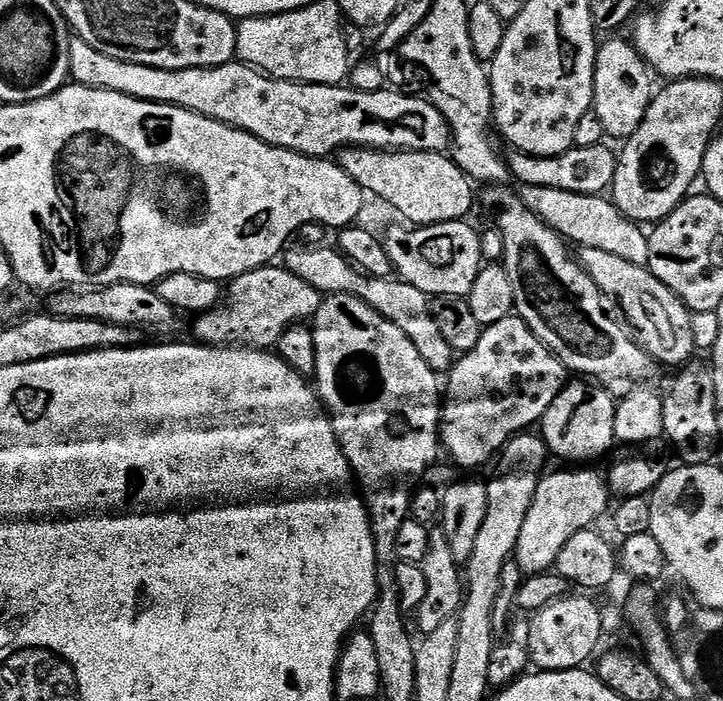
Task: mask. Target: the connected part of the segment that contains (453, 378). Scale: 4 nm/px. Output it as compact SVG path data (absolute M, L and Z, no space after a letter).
M513 314L502 319L500 322L487 325L479 338L478 345L474 347L470 352L463 353L449 369L446 380L446 394L442 411L441 411L441 443L445 448L445 451L449 452L451 458L462 468L476 468L488 461L492 454L496 455L503 449L505 444L518 433L537 425L546 410L549 409L550 403L554 402L554 398L561 392L564 385L568 380L568 371L561 363L559 358L550 349L541 342L540 339L530 330L529 326L519 316Z

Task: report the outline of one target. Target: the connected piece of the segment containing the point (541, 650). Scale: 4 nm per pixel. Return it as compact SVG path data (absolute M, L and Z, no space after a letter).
M562 595L557 600L551 600L546 607L531 613L529 658L539 671L565 672L584 668L587 660L591 661L597 655L596 647L604 636L599 617L601 605L588 597L591 595L572 595Z

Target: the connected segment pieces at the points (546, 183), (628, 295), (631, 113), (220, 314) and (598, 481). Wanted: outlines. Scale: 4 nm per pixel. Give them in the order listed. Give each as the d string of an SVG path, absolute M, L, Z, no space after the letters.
M607 143L585 148L573 146L569 152L564 152L561 156L531 156L525 152L512 150L509 151L510 154L507 153L506 159L511 179L517 180L517 185L550 190L570 190L574 194L598 196L611 189L616 173L618 156L608 147Z
M580 248L578 252L580 265L590 274L590 278L598 286L598 290L603 294L605 301L614 309L615 315L622 321L623 327L629 333L634 334L634 339L640 347L646 350L646 354L656 361L657 365L676 364L683 366L697 355L698 349L694 340L694 331L691 330L691 318L693 313L676 297L674 290L658 278L648 267L643 264L626 262L626 258L618 258L618 254L606 254L606 250L594 250L593 248Z
M627 39L608 40L605 44L603 41L597 47L592 107L609 137L627 138L634 134L634 130L638 130L646 110L652 104L652 80L654 81L653 73L636 47Z
M286 267L255 268L231 280L220 303L193 319L196 320L192 324L192 332L196 335L193 337L214 348L239 346L272 350L291 324L308 322L315 317L321 299L322 294L317 288L310 286L310 282L302 282L298 274Z
M564 466L561 472L541 475L536 485L534 502L530 502L530 510L526 513L526 522L522 522L522 534L518 534L518 546L514 558L520 563L524 574L544 574L555 569L558 554L562 554L562 546L574 538L582 530L592 528L602 516L609 511L608 496L610 489L603 475L595 472L592 466Z

